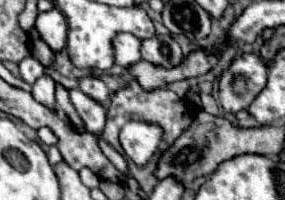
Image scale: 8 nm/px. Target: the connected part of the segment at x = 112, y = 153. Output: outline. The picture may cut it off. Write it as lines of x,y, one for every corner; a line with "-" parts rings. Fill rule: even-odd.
100,142
100,146
102,146
102,152
112,160
112,164
114,164
118,170
122,170
124,174
128,174
128,162
126,162
126,158
120,156
112,146
108,146
108,144
104,144
104,142

